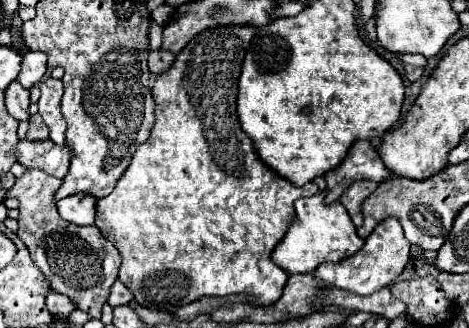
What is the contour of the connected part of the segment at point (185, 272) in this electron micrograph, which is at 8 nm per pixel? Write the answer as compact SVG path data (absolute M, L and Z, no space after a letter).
M252 24L210 28L184 46L176 62L154 82L156 124L148 142L136 150L112 194L98 200L96 226L118 248L122 256L118 278L132 290L134 302L140 306L174 312L202 298L238 294L246 294L258 306L272 306L282 296L288 272L272 262L272 250L296 218L294 202L302 196L314 196L318 186L298 188L282 180L258 160L252 140L240 128L236 116L238 76L254 32Z

